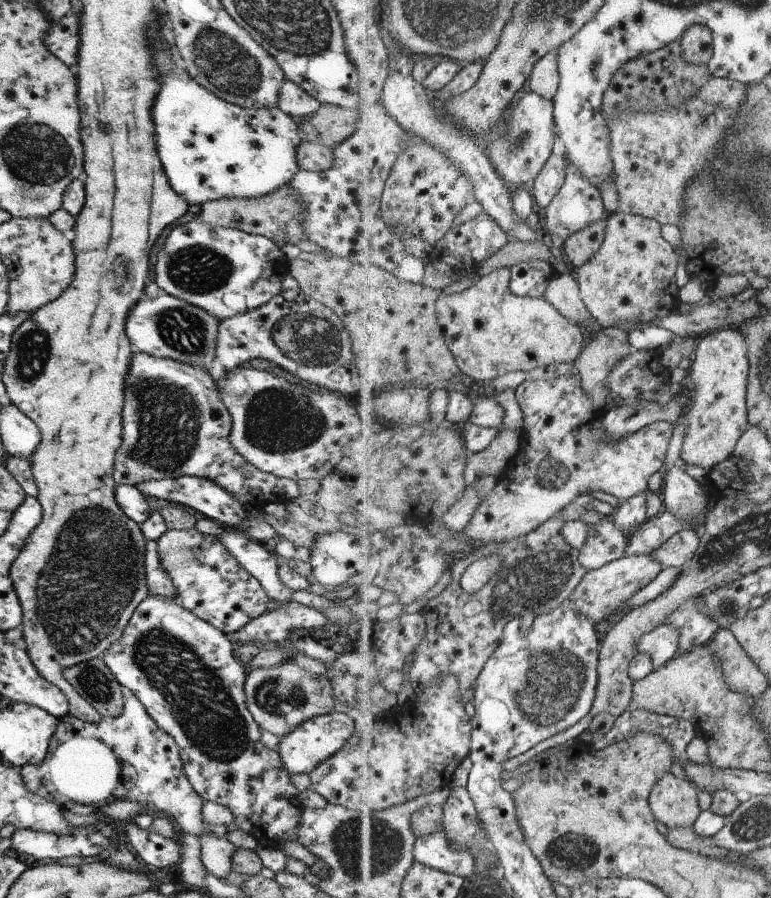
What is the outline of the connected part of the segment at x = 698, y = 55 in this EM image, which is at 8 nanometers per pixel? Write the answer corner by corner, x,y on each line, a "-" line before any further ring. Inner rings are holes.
693,25
682,38
683,56
693,64
708,63
714,55
714,32
705,25

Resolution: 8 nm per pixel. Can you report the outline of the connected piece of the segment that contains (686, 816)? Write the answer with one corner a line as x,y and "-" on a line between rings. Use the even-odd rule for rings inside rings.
669,771
653,787
650,805
656,819
669,827
694,826
701,814
698,786

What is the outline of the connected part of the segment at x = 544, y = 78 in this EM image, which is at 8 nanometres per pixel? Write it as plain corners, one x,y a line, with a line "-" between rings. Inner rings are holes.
559,48
547,52
533,67
529,78
531,91
542,94
545,98
553,99
559,92
560,68
558,67

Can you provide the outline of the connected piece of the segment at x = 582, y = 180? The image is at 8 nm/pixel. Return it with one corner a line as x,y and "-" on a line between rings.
556,134
555,146
553,146
551,154
557,154
565,158
565,162
567,162
567,166
565,166
567,168
567,180
564,187
559,190
559,194
553,198
553,202
549,206
545,206
546,235
556,235
565,240
569,235
586,227
591,222
596,223
605,220
609,214
600,190
570,161
563,142

